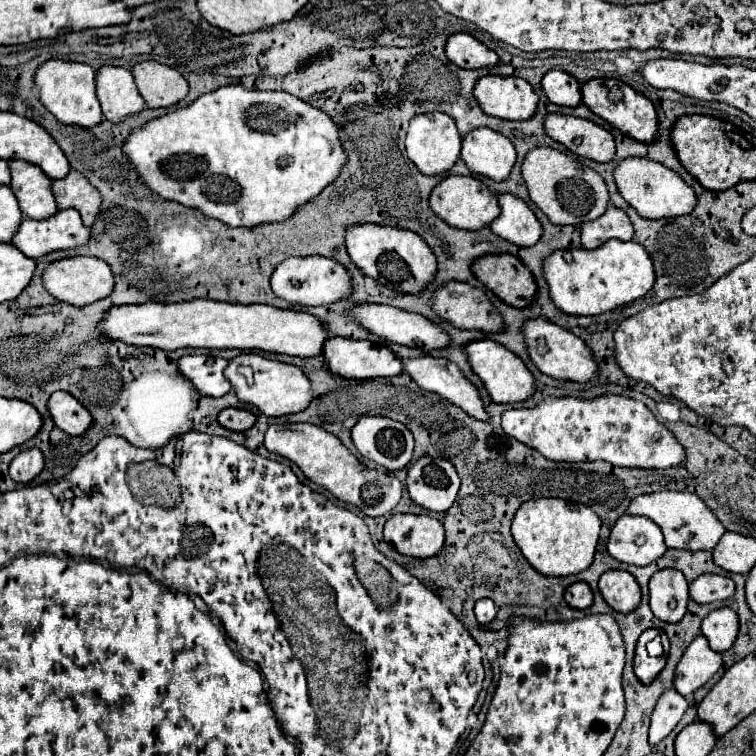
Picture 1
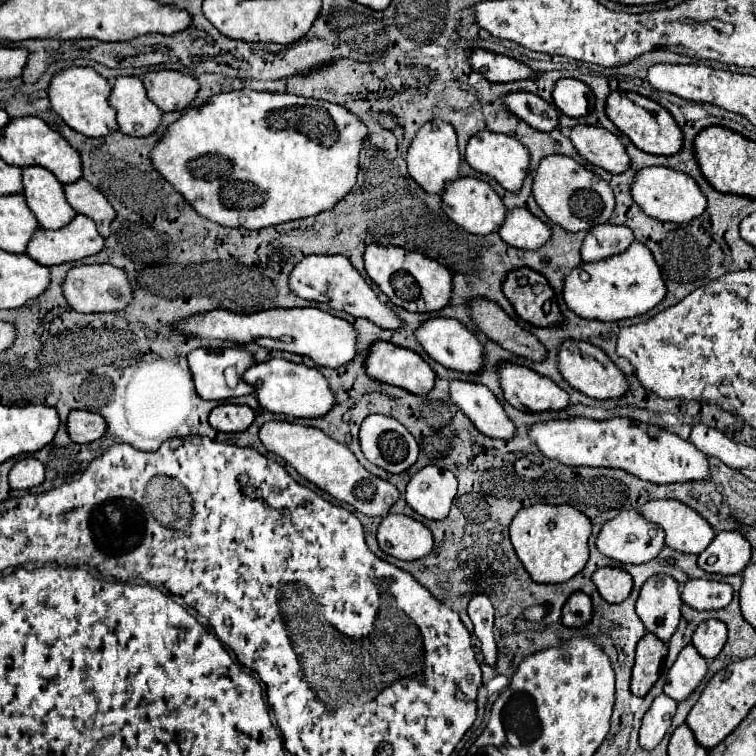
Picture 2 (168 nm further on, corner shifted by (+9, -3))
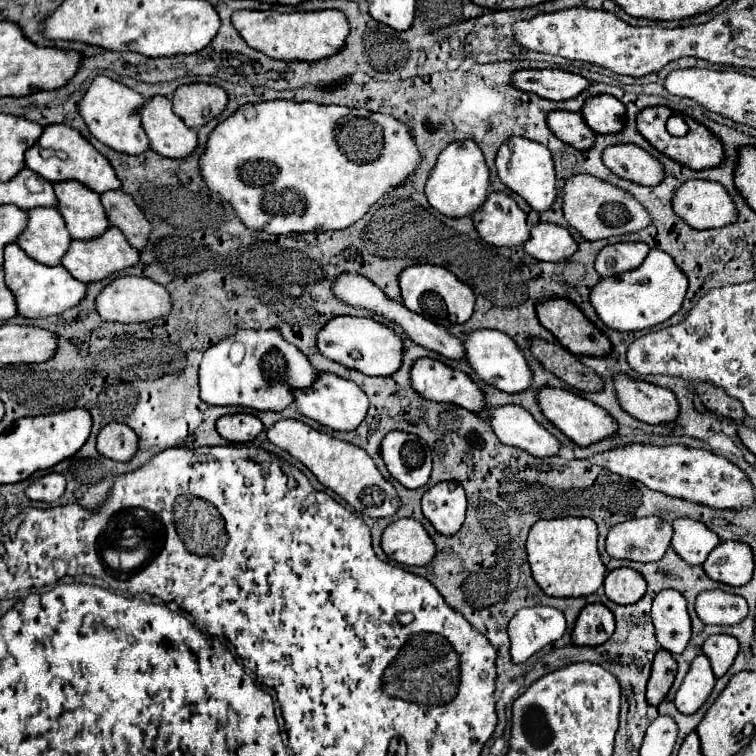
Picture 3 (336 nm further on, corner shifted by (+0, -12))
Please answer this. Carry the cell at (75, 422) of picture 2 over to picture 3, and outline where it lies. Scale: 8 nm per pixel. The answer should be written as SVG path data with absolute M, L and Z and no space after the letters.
M111 422L99 432L97 448L111 460L129 462L137 452L137 434L127 424Z

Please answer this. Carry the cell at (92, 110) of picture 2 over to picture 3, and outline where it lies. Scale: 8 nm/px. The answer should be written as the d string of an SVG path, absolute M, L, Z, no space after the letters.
M97 76L93 80L93 84L89 86L89 90L85 92L81 104L79 104L79 112L83 116L83 120L87 122L91 134L95 138L99 138L103 144L111 146L117 152L125 152L125 154L139 154L139 152L147 152L149 150L149 140L147 134L143 132L141 120L137 110L143 108L143 104L147 102L145 96L141 96L139 92L135 92L133 88L115 82L107 76Z

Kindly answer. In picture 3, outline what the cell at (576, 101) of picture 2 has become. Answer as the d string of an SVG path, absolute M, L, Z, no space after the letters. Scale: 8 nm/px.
M607 94L593 96L583 106L583 118L597 134L621 132L625 128L623 116L625 116L623 104Z

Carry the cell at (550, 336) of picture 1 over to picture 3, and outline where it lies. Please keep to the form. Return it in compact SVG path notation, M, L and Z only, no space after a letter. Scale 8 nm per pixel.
M619 374L615 380L615 390L619 394L619 404L641 422L671 424L679 418L677 396L667 388Z

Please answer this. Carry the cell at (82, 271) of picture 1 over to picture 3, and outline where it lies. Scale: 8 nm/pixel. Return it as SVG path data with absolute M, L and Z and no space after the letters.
M123 276L115 278L97 298L97 312L107 322L151 322L157 318L163 318L171 312L171 294L161 284L149 280L149 278L137 278L137 276Z

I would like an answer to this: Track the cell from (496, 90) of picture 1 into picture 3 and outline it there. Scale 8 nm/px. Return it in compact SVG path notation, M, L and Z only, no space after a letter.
M551 112L547 116L547 124L557 138L567 142L577 150L591 150L595 142L595 132L587 126L581 114L577 112Z

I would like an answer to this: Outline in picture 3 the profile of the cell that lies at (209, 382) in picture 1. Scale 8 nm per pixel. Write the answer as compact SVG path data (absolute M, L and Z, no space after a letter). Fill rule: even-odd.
M239 330L211 346L201 360L201 398L211 406L247 406L279 412L293 404L293 392L309 388L319 370L279 330ZM271 354L271 360L269 360Z

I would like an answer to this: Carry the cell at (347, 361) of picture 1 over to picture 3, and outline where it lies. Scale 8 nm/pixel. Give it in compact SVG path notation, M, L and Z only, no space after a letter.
M419 358L411 368L413 388L427 400L453 402L475 414L487 408L483 390L461 370L453 370L439 360Z

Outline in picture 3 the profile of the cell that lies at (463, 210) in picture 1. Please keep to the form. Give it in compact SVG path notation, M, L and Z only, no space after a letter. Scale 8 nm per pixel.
M491 192L473 220L479 236L491 246L521 246L531 236L525 212L505 192Z

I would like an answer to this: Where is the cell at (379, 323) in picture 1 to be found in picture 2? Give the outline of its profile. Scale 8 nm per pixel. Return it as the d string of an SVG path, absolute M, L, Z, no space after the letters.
M432 317L412 333L414 339L420 343L420 347L440 365L448 369L456 369L462 373L476 373L482 369L482 345L478 343L476 335L468 331L462 323L454 319L442 319L442 317Z

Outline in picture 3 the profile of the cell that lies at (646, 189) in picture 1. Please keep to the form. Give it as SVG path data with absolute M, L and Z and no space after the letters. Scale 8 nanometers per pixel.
M709 180L685 182L675 192L673 210L695 230L723 228L735 224L739 216L731 194L719 182Z

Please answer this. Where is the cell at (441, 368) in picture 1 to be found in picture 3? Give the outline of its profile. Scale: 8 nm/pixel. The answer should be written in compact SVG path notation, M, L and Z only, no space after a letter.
M521 406L495 408L491 428L503 444L521 448L531 456L555 456L561 450L561 442Z

